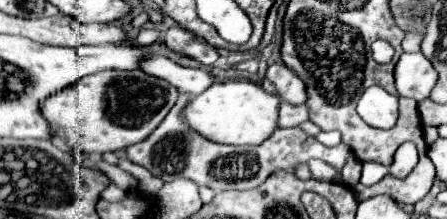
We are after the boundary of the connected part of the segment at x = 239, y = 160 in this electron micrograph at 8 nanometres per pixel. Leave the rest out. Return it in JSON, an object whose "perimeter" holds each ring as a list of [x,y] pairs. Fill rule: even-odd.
{"perimeter":[[[181,94],[177,104],[171,108],[171,112],[165,116],[165,120],[153,130],[149,138],[143,142],[137,142],[129,146],[127,158],[143,168],[147,168],[153,176],[161,178],[163,182],[171,182],[177,178],[187,178],[193,180],[199,186],[213,188],[215,192],[223,190],[247,190],[255,188],[261,182],[267,180],[267,176],[279,168],[283,170],[293,170],[299,162],[307,162],[309,158],[319,158],[333,166],[335,170],[341,170],[345,162],[353,156],[347,144],[339,144],[333,148],[327,148],[319,144],[315,138],[307,136],[301,128],[279,128],[275,130],[265,142],[257,146],[225,146],[217,142],[209,142],[199,134],[193,134],[193,130],[187,130],[183,126],[183,120],[179,118],[181,108],[187,104],[187,96]]]}

